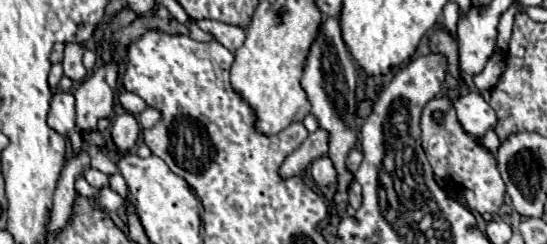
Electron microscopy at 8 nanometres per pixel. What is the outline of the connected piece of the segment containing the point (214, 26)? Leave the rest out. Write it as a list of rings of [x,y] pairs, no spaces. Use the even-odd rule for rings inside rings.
[[[202,19],[202,21],[198,21],[198,27],[206,33],[214,35],[214,39],[232,53],[246,41],[246,29],[238,27],[238,25],[224,25],[220,21]]]

